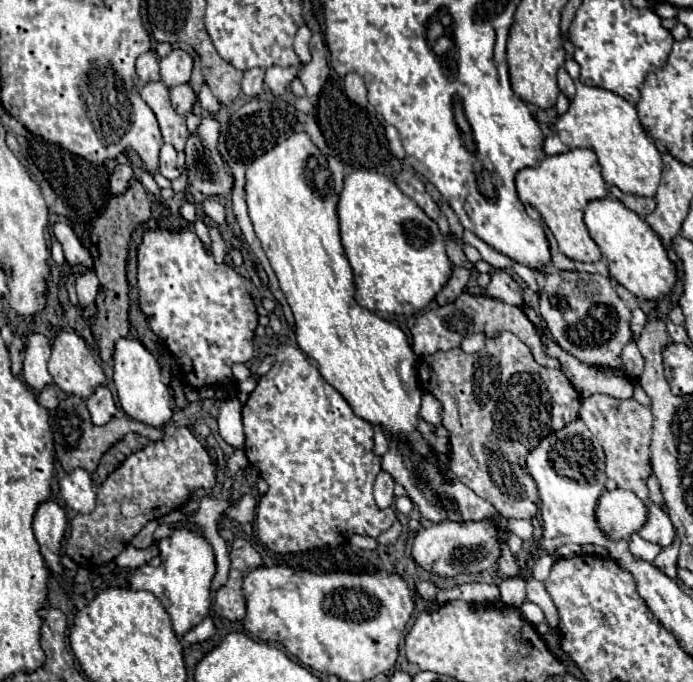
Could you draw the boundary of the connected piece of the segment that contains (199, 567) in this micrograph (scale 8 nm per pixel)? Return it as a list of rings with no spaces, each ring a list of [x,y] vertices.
[[[178,528],[172,532],[172,536],[164,538],[158,542],[158,550],[160,550],[160,566],[142,566],[138,568],[132,578],[128,580],[130,590],[148,590],[152,592],[156,598],[160,598],[160,602],[164,604],[166,612],[172,618],[172,626],[174,632],[178,634],[178,638],[188,632],[190,628],[194,628],[198,622],[202,622],[206,618],[206,614],[210,612],[210,584],[212,578],[216,574],[216,562],[214,562],[214,552],[210,542],[188,530],[188,528]]]

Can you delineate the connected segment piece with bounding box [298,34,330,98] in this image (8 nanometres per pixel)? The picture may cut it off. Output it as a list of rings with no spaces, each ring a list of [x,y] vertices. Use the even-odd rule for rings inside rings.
[[[314,34],[310,40],[310,52],[312,52],[312,60],[310,64],[306,64],[298,78],[306,88],[306,96],[316,98],[322,92],[326,78],[328,78],[328,60],[326,60],[326,44],[322,40],[322,34]]]

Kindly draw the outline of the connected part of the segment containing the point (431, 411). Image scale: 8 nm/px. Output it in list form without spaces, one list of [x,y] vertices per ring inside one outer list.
[[[424,392],[424,394],[422,394],[420,416],[422,416],[426,422],[438,426],[438,424],[440,424],[440,412],[442,412],[442,404],[440,404],[430,392]]]

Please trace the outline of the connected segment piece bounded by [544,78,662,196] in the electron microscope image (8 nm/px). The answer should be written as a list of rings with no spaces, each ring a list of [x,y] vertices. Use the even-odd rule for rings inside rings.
[[[579,78],[575,80],[575,86],[576,96],[570,102],[568,112],[550,126],[550,132],[544,140],[544,152],[552,156],[574,148],[588,148],[598,156],[598,164],[602,166],[602,178],[608,184],[618,186],[622,192],[654,196],[662,178],[662,156],[650,136],[642,130],[636,108],[622,96],[604,88],[586,86]],[[564,132],[570,136],[570,144],[562,142],[560,136]]]

